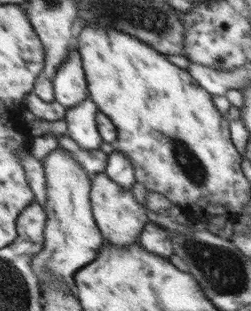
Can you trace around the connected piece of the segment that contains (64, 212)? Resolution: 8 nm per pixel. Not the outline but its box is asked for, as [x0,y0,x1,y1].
[32,148,105,293]

